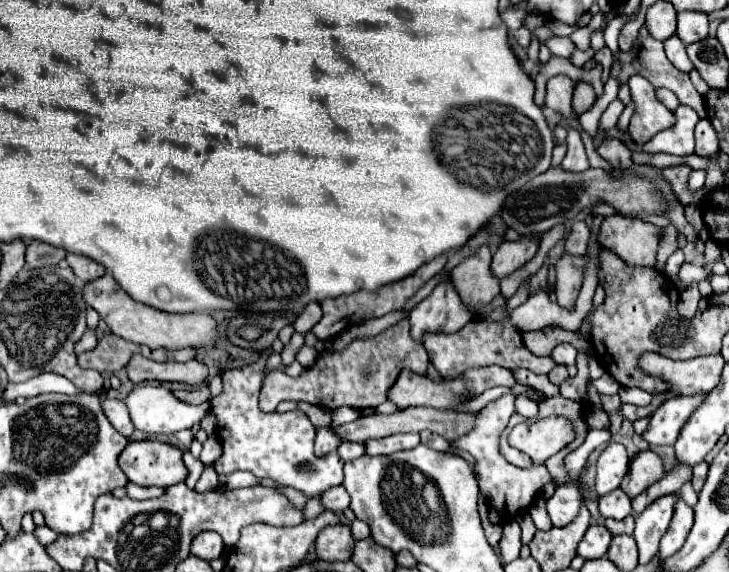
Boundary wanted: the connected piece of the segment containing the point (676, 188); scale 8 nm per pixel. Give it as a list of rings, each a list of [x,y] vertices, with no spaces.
[[[679,164],[679,166],[671,166],[671,168],[663,168],[663,178],[671,184],[673,194],[677,196],[677,200],[679,200],[683,206],[691,203],[700,206],[703,198],[709,193],[709,190],[703,187],[695,193],[689,192],[689,186],[687,186],[689,172],[691,172],[691,168],[689,168],[687,164]]]

